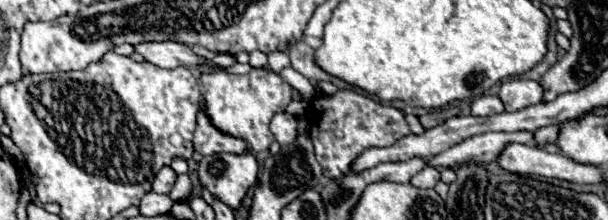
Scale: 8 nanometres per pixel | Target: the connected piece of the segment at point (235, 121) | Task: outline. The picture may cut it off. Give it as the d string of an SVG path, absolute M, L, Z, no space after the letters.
M252 69L248 75L228 75L228 73L212 73L200 77L200 87L204 95L204 109L212 123L234 137L244 139L254 151L266 151L274 141L272 131L268 129L270 119L284 111L292 101L294 89L276 73L264 69Z

